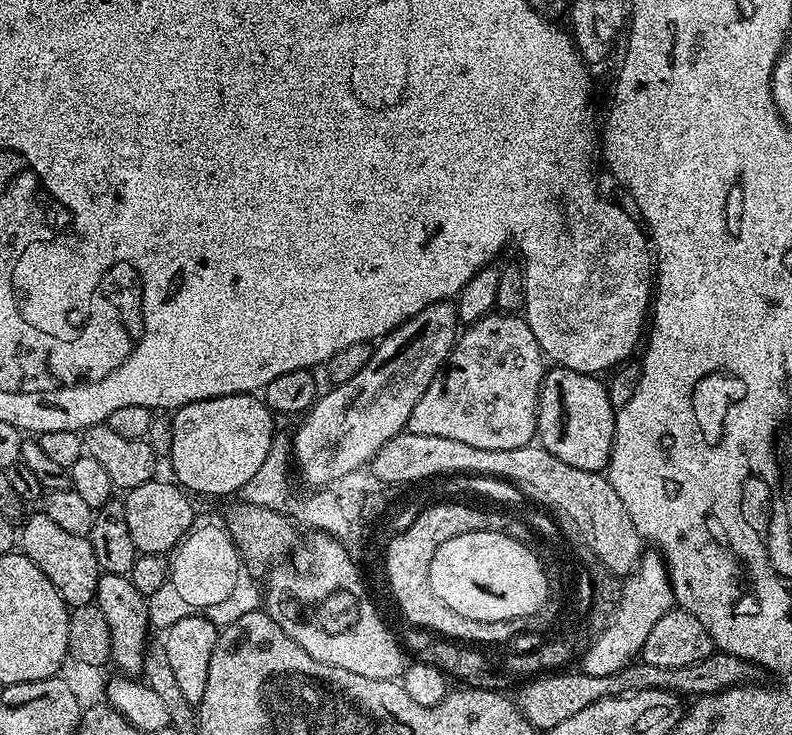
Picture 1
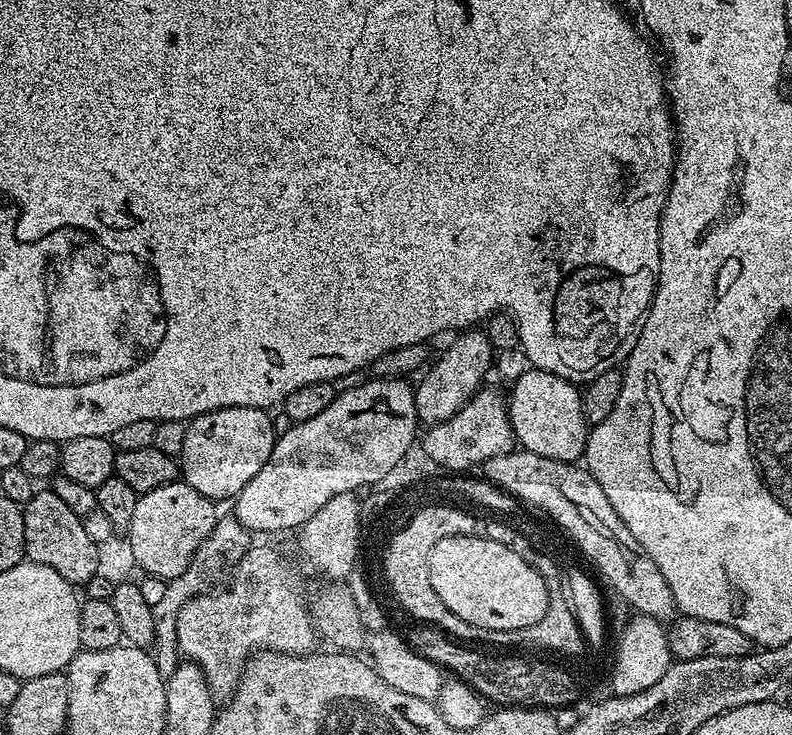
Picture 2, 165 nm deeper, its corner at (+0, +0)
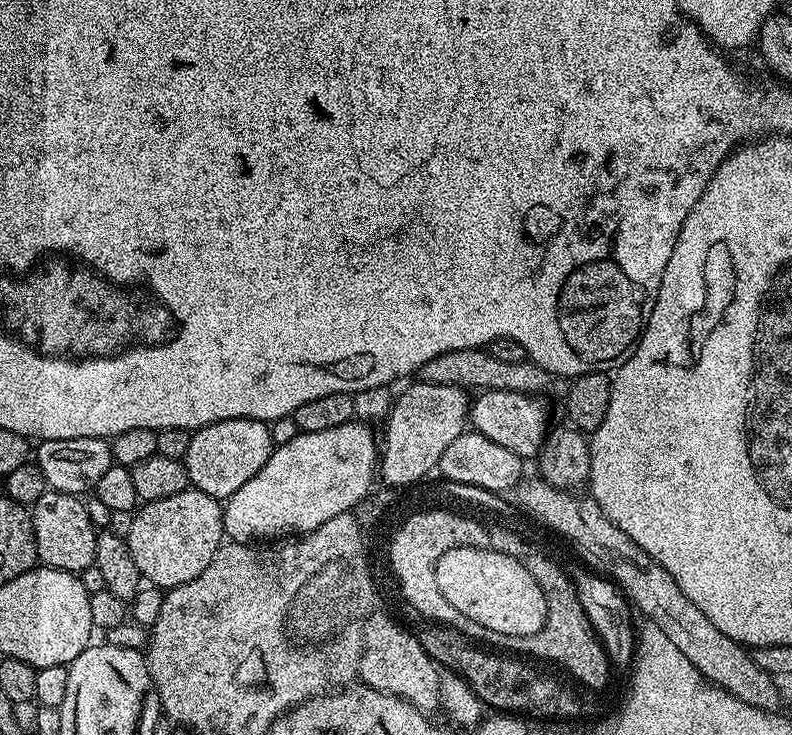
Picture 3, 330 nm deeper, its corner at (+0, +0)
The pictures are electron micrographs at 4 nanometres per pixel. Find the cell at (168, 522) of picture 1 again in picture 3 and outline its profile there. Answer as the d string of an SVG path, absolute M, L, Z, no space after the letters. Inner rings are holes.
M189 486L183 492L170 494L170 498L141 503L135 509L126 539L140 575L149 585L165 590L177 588L190 578L198 578L210 566L210 558L225 539L224 509L221 501Z

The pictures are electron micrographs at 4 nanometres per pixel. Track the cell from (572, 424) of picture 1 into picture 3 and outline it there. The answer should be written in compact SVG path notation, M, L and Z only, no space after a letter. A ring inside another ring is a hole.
M484 390L480 396L471 401L470 424L477 432L481 432L490 442L498 442L498 446L506 446L506 450L514 450L521 458L535 457L544 438L550 431L548 424L548 408L540 401L541 397L526 392L510 390Z

